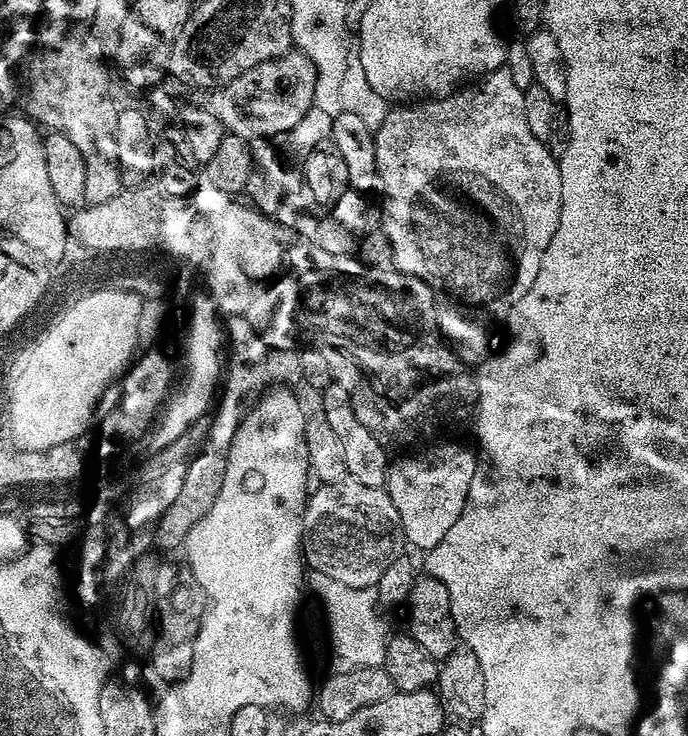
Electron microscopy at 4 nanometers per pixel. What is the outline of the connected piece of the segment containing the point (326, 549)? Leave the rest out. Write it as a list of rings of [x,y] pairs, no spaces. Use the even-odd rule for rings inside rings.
[[[349,478],[342,482],[334,482],[333,484],[321,484],[311,493],[311,495],[309,495],[308,504],[304,507],[302,556],[306,561],[307,567],[311,569],[312,572],[326,574],[328,577],[334,578],[334,582],[343,582],[345,586],[354,586],[355,588],[375,588],[378,578],[382,578],[382,573],[390,566],[390,562],[394,562],[399,556],[405,555],[405,552],[406,541],[404,539],[404,531],[402,530],[402,522],[398,518],[398,510],[394,510],[394,502],[390,499],[384,488],[362,486],[362,482]]]

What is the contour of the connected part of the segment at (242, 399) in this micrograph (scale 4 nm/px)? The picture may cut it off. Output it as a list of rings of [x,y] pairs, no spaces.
[[[229,316],[226,320],[226,371],[223,373],[222,391],[218,396],[218,404],[228,411],[228,420],[220,412],[211,413],[210,434],[208,444],[211,451],[227,453],[230,442],[234,442],[234,434],[238,434],[238,426],[244,415],[252,409],[253,404],[273,387],[274,380],[268,376],[277,376],[277,381],[292,382],[300,374],[300,358],[295,351],[286,348],[272,348],[246,322],[246,318]]]

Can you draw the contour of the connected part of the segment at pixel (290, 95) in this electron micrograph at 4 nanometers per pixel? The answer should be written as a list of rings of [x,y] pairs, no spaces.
[[[289,50],[286,54],[272,60],[263,60],[258,66],[246,70],[234,82],[222,88],[209,91],[206,106],[222,122],[222,126],[233,136],[242,136],[249,141],[261,138],[277,138],[283,132],[292,132],[314,108],[314,88],[316,86],[316,66],[314,62],[299,50]]]

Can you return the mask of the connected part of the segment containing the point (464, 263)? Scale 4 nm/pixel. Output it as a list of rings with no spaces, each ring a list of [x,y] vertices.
[[[506,67],[498,69],[497,72],[489,72],[487,76],[461,87],[450,96],[429,98],[423,102],[408,102],[393,108],[396,109],[386,113],[380,128],[378,124],[375,129],[378,192],[384,195],[382,231],[392,248],[392,261],[398,266],[398,270],[426,282],[436,293],[440,333],[444,335],[452,351],[465,364],[479,366],[492,355],[492,339],[507,321],[514,302],[518,302],[518,298],[522,298],[522,294],[526,294],[526,290],[534,286],[534,278],[538,278],[538,270],[542,266],[542,254],[546,254],[546,246],[550,246],[550,238],[554,238],[554,230],[558,230],[558,218],[562,210],[560,162],[552,155],[545,141],[534,138],[530,125],[526,123],[524,90],[517,87]]]

